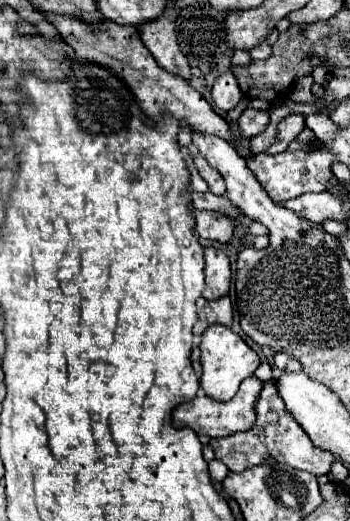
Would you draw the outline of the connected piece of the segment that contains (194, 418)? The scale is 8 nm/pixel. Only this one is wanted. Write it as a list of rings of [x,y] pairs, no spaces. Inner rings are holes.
[[[249,377],[241,383],[237,395],[227,401],[227,403],[219,403],[219,401],[213,401],[211,397],[195,397],[183,405],[179,405],[173,413],[173,421],[175,421],[175,427],[189,427],[193,429],[197,435],[207,435],[207,437],[229,437],[233,433],[243,433],[243,431],[249,431],[255,423],[255,401],[261,393],[261,381],[257,377]]]

